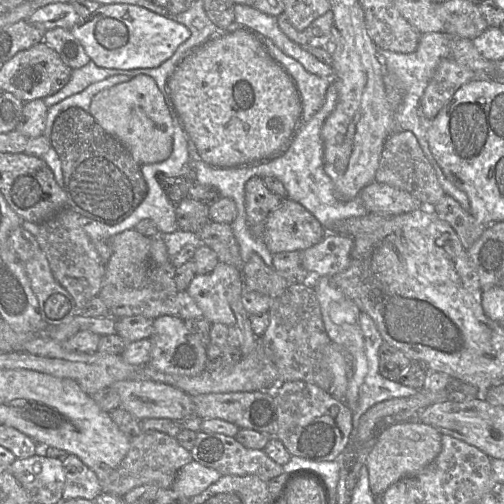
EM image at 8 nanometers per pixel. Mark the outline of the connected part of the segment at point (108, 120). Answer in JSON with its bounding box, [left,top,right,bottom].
[89,75,173,164]

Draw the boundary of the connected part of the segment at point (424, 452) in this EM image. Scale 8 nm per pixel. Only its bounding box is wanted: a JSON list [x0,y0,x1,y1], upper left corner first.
[365,420,442,497]

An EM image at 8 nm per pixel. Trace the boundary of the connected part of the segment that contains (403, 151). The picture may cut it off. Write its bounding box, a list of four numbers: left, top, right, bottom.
[375,129,445,207]

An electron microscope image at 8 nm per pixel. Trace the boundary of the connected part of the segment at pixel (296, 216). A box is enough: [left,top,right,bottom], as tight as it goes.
[264,198,327,255]

